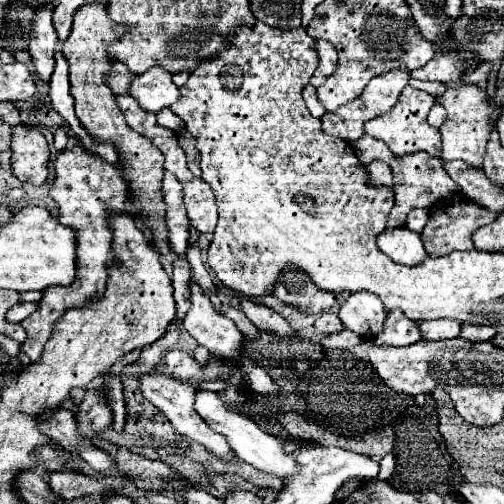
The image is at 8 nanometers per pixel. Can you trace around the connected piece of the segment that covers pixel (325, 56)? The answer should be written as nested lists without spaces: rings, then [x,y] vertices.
[[[317,41],[317,53],[319,53],[319,67],[317,67],[315,75],[311,77],[313,85],[319,85],[327,77],[331,77],[337,69],[337,51],[335,51],[333,43]]]

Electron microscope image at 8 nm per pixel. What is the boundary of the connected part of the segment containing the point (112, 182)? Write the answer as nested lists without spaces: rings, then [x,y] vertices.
[[[75,145],[71,149],[63,149],[55,161],[55,181],[51,185],[51,197],[59,207],[59,221],[77,229],[79,237],[79,275],[71,287],[49,287],[43,291],[39,301],[39,309],[23,321],[27,329],[27,339],[21,345],[21,351],[29,357],[31,363],[37,363],[43,355],[43,345],[51,337],[51,331],[59,317],[65,315],[67,309],[83,307],[83,303],[91,303],[93,299],[101,299],[107,283],[107,261],[111,259],[111,243],[113,233],[109,225],[109,209],[113,213],[121,213],[125,209],[127,186],[121,179],[119,171],[109,165],[105,159],[91,153],[89,149]]]

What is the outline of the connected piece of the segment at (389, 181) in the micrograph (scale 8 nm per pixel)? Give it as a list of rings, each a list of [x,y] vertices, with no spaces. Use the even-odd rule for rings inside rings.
[[[371,161],[365,165],[365,173],[371,187],[387,187],[393,191],[393,173],[391,167],[387,167],[387,163]]]

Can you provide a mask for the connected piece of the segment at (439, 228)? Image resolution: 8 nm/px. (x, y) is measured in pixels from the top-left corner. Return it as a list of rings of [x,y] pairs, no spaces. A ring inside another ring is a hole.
[[[451,195],[451,199],[443,199],[443,203],[435,203],[435,207],[429,211],[431,219],[427,223],[427,227],[421,233],[421,241],[425,245],[425,249],[429,251],[429,255],[439,257],[439,255],[449,255],[453,251],[465,251],[465,249],[473,249],[473,233],[495,221],[495,213],[489,213],[485,207],[479,207],[477,203],[471,203],[471,199],[463,197],[463,195]]]

